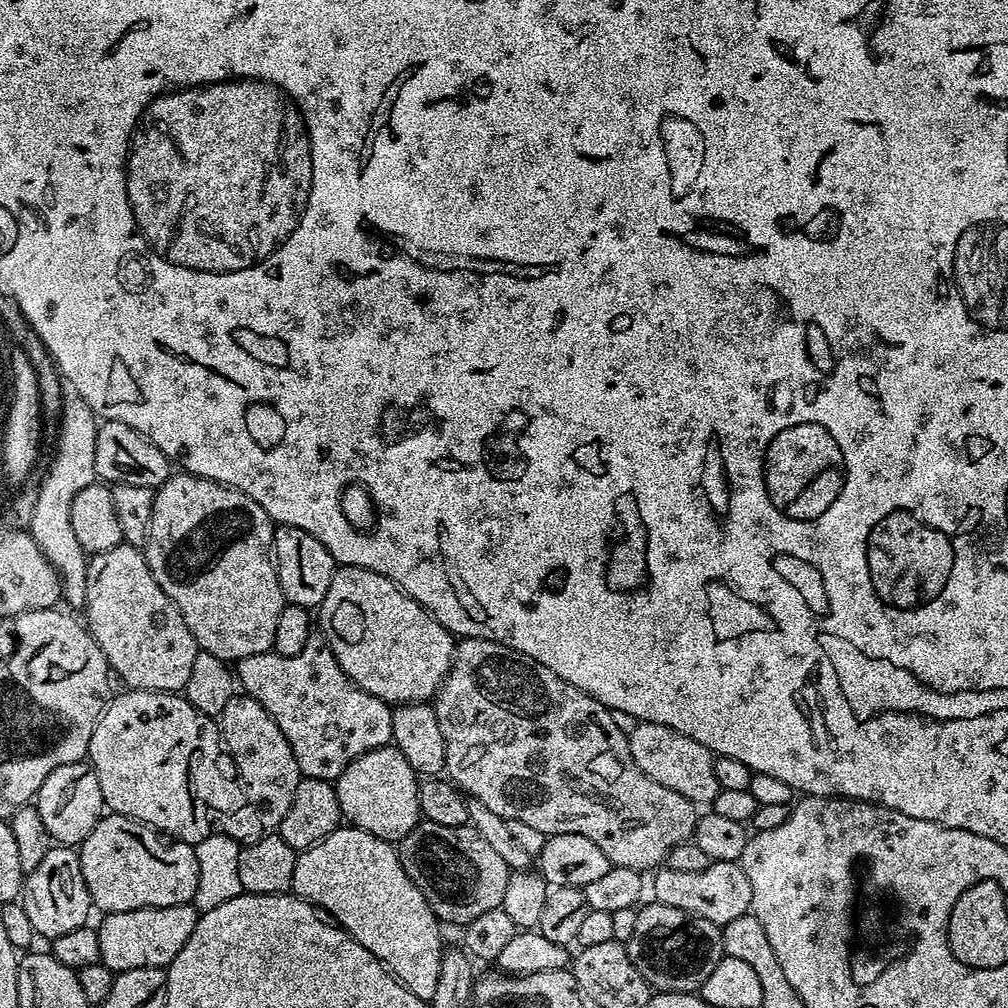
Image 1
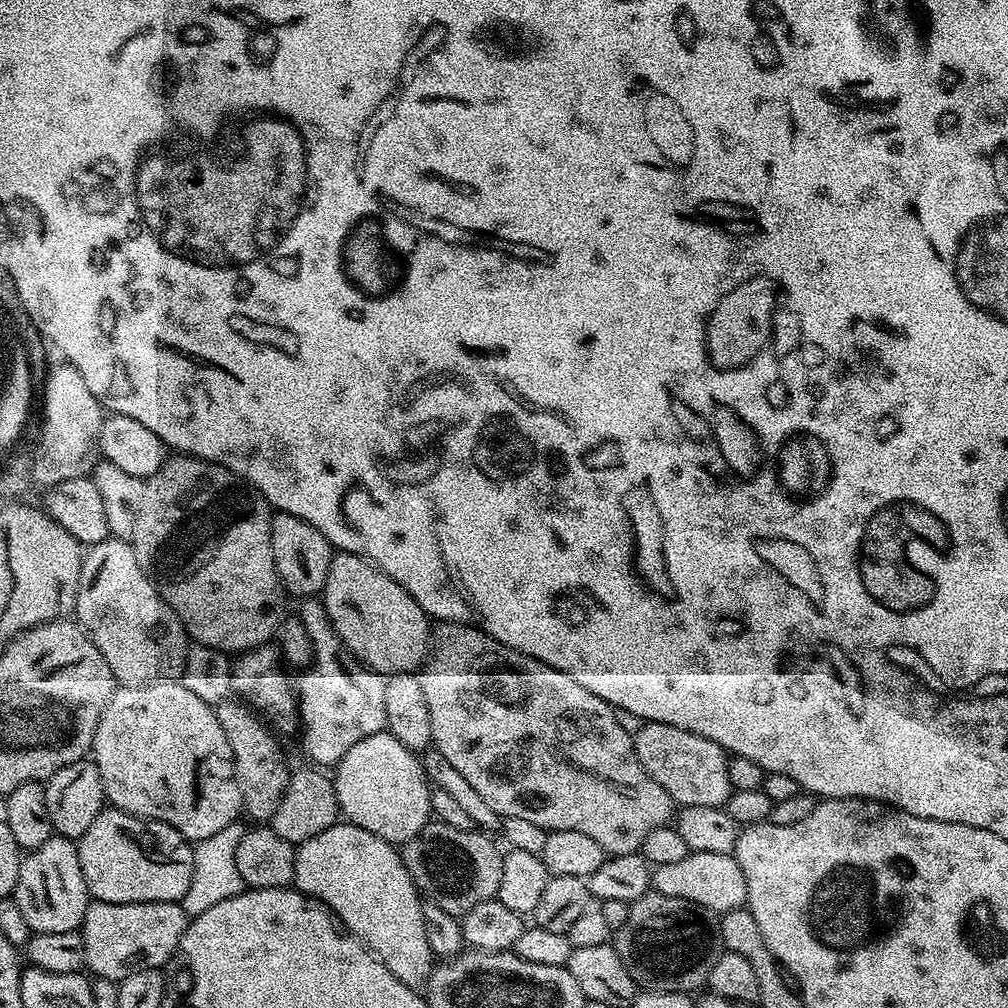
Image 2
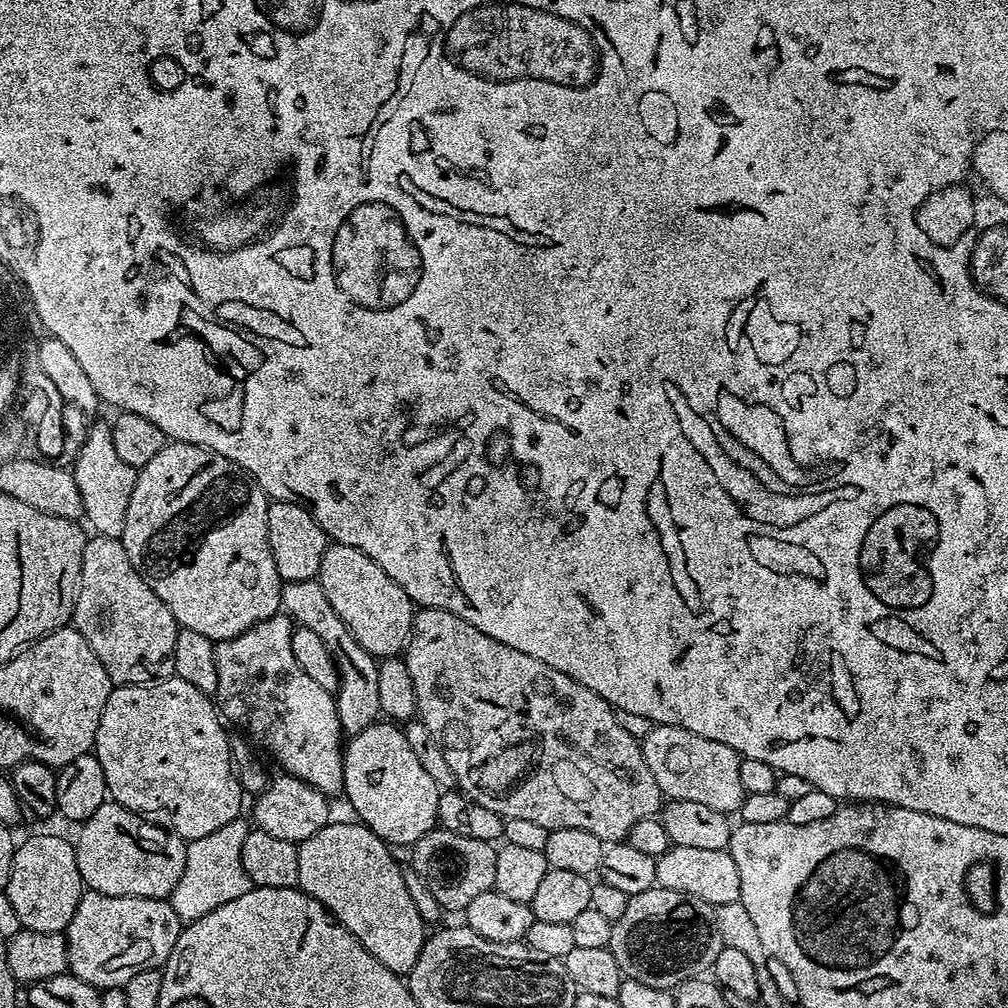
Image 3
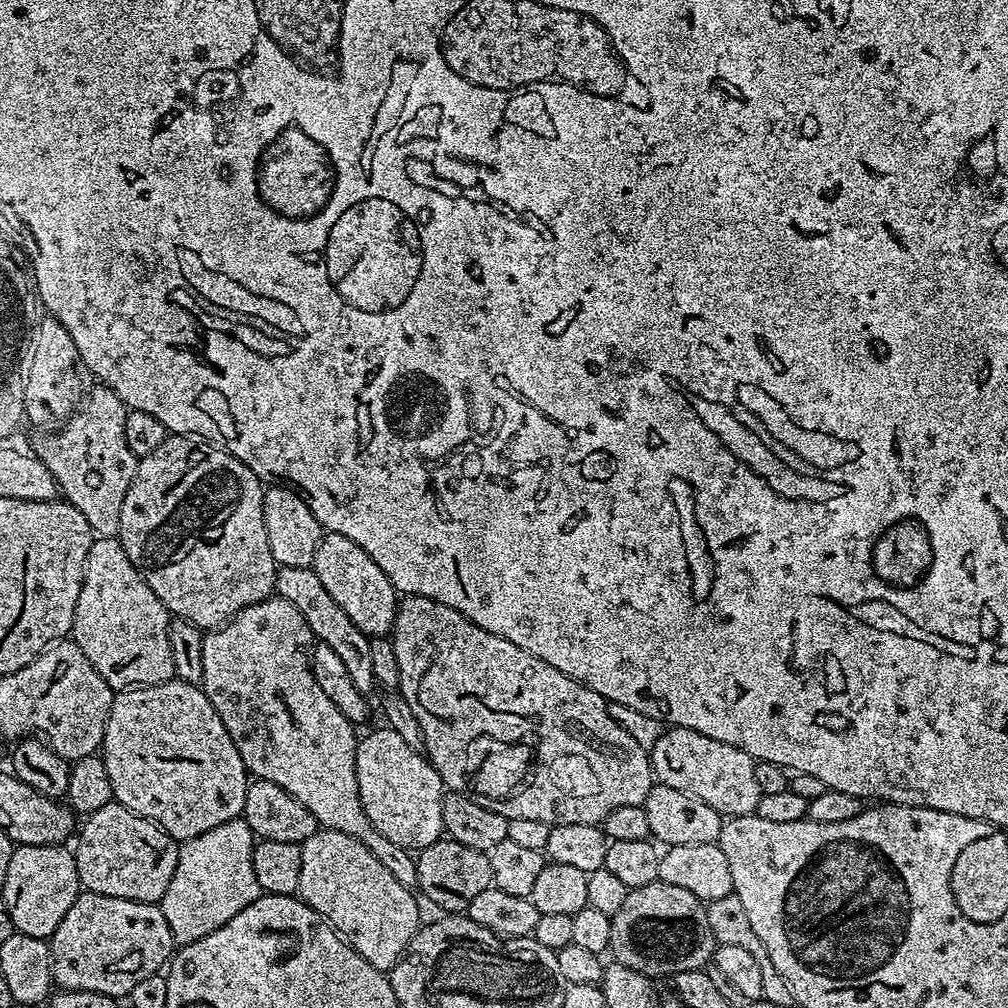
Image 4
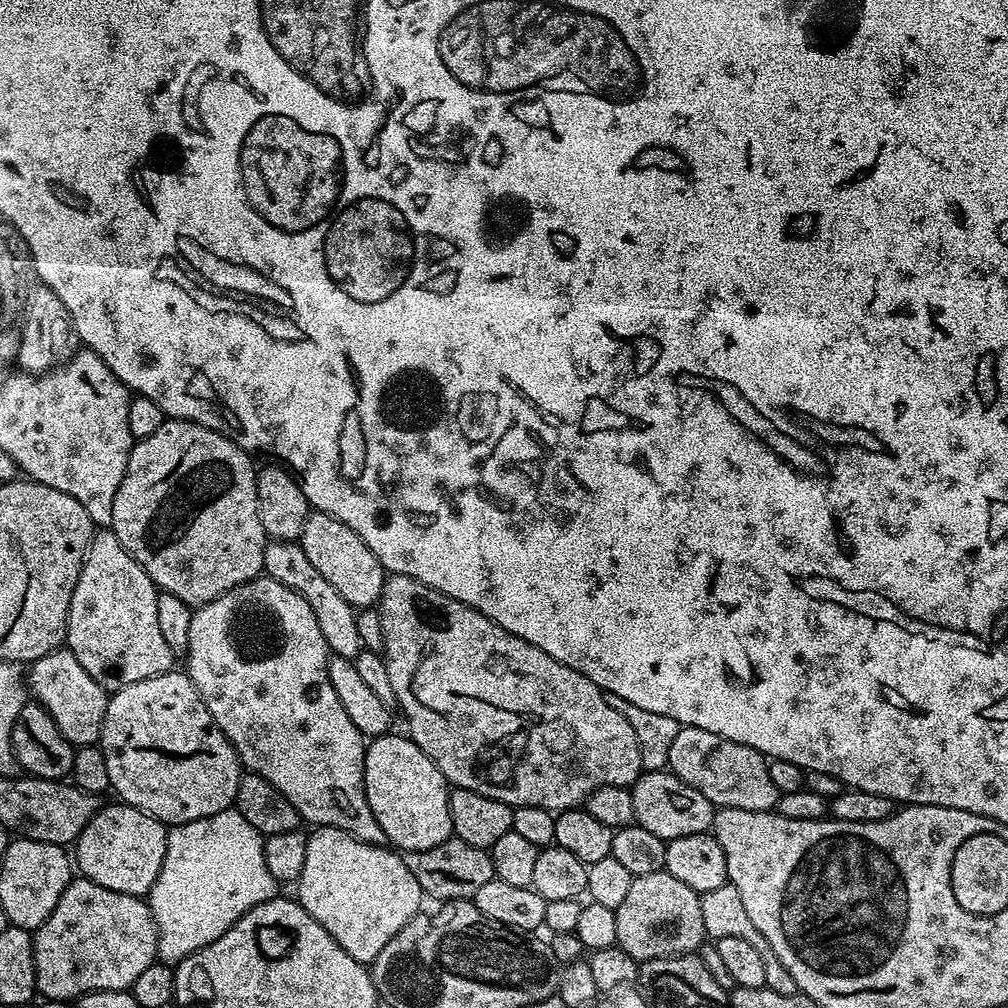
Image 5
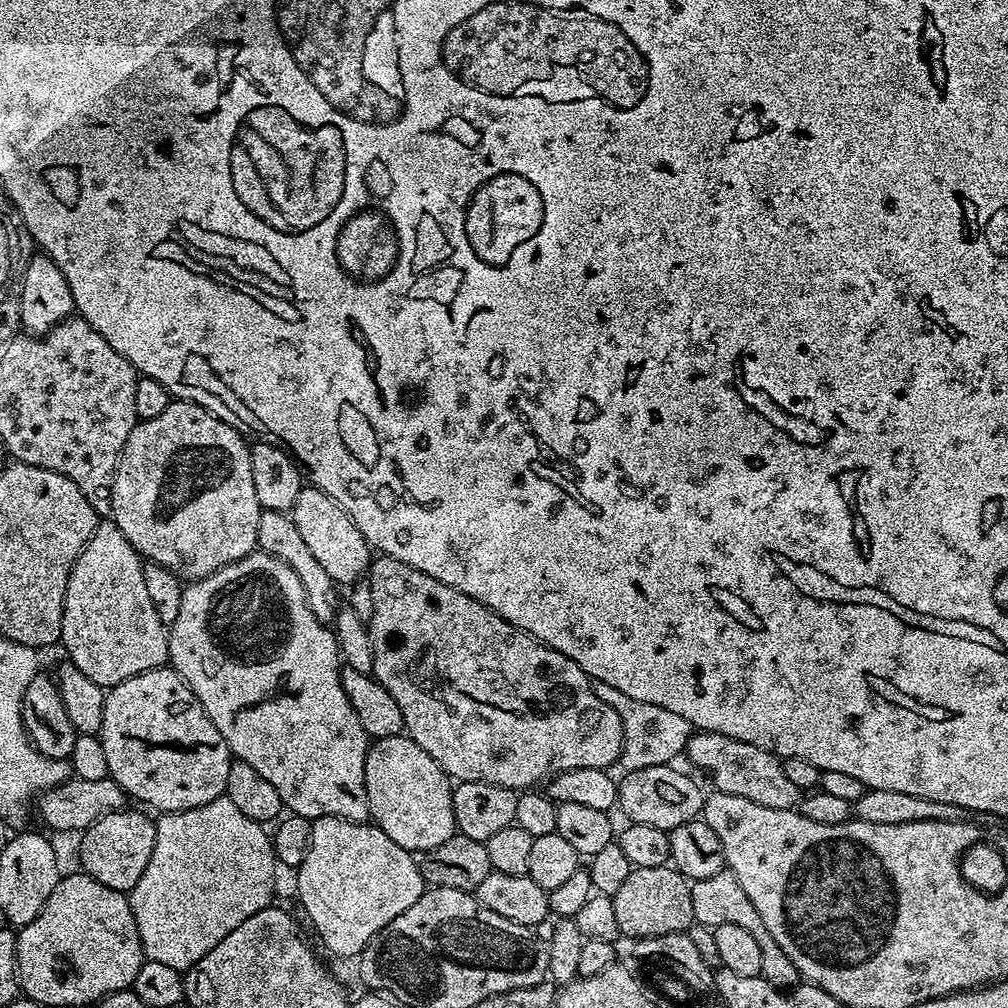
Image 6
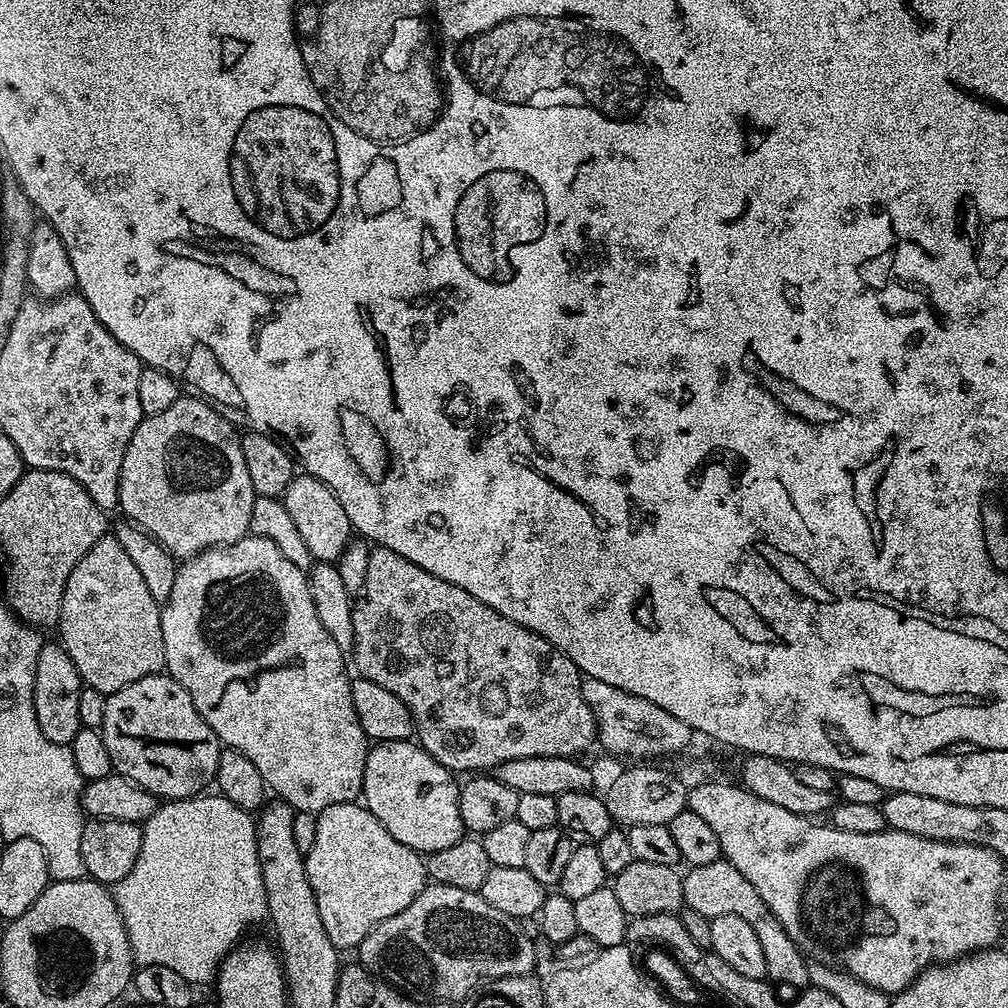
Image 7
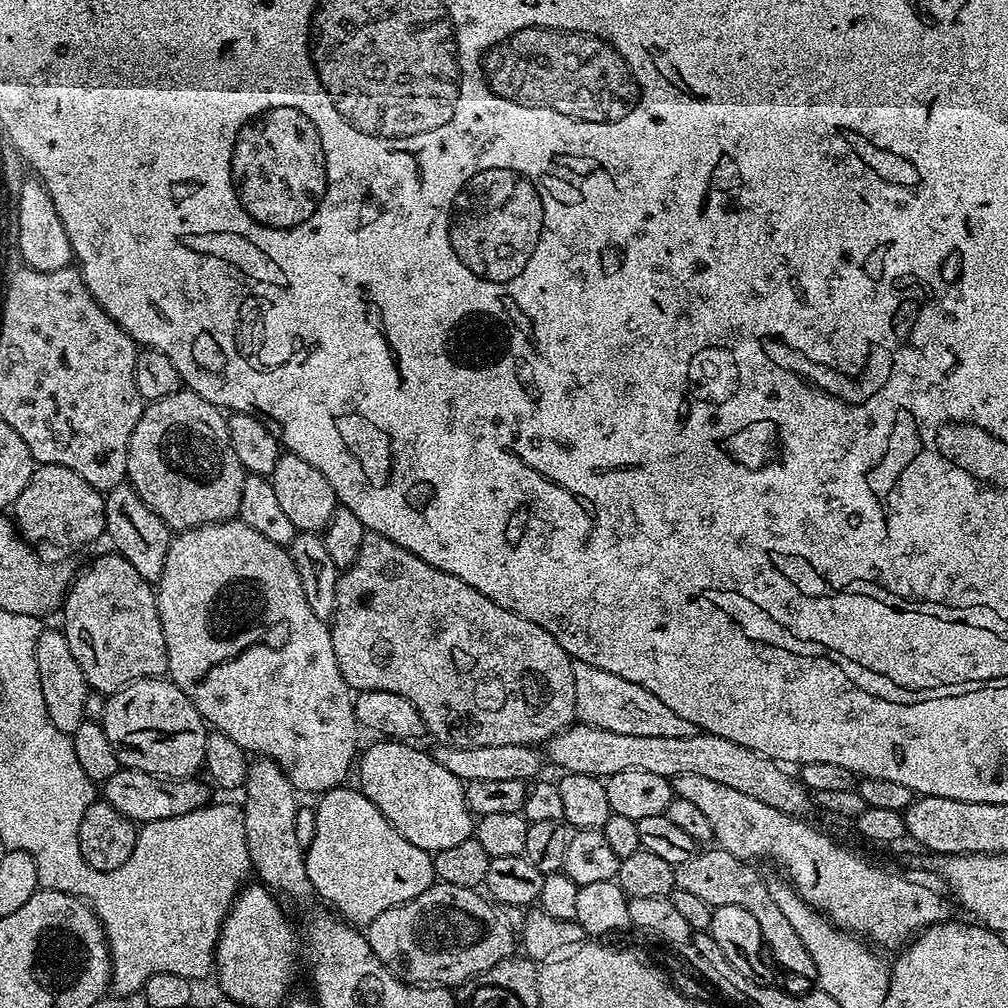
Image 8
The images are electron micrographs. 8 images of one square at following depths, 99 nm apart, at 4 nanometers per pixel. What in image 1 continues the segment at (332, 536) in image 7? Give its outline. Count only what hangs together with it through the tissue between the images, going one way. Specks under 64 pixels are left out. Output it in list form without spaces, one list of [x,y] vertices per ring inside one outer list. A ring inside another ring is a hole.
[[[343,566],[337,567],[336,573],[330,578],[330,590],[326,590],[326,598],[318,606],[318,613],[319,612],[320,624],[318,624],[318,628],[319,631],[324,634],[330,634],[330,636],[324,636],[325,638],[332,638],[332,641],[328,643],[329,646],[336,646],[336,648],[338,648],[338,646],[342,646],[342,644],[346,644],[348,640],[358,638],[358,636],[376,636],[376,638],[382,638],[384,642],[398,642],[398,660],[394,660],[394,674],[364,674],[364,676],[366,676],[366,691],[370,694],[374,694],[374,698],[383,700],[385,705],[398,705],[398,698],[408,698],[408,704],[422,704],[431,701],[436,693],[439,692],[440,685],[443,684],[445,678],[453,671],[454,665],[452,663],[452,656],[456,653],[457,641],[454,639],[452,633],[444,629],[421,604],[414,602],[414,598],[410,598],[397,584],[390,582],[390,578],[386,578],[374,570],[366,570],[365,568],[345,568]]]

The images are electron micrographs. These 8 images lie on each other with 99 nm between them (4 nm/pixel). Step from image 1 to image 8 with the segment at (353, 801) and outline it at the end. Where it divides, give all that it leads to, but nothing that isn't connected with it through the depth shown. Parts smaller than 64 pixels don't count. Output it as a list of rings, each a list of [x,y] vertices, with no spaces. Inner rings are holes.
[[[383,738],[363,749],[358,760],[358,787],[393,826],[422,850],[438,853],[458,842],[466,842],[474,832],[474,817],[468,808],[465,781],[458,779],[446,766],[436,761],[435,755],[419,752],[408,742]]]

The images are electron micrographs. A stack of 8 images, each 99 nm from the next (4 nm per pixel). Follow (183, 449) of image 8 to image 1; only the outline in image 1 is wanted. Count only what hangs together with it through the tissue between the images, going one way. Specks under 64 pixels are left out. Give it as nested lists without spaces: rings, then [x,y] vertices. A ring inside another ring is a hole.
[[[180,470],[169,476],[167,481],[155,489],[152,517],[148,527],[148,539],[144,541],[142,551],[150,566],[150,574],[154,574],[154,582],[158,582],[158,586],[162,586],[162,590],[166,594],[166,598],[170,598],[170,602],[174,602],[174,606],[178,606],[190,634],[194,634],[196,647],[199,651],[214,654],[218,659],[225,662],[233,662],[232,660],[248,662],[253,658],[263,657],[260,656],[263,652],[271,653],[273,651],[278,618],[281,617],[286,605],[284,591],[278,582],[278,574],[276,573],[276,561],[272,546],[273,531],[274,522],[266,514],[266,510],[262,506],[258,506],[258,502],[254,502],[254,498],[250,498],[245,492],[237,488],[231,488],[225,484],[219,484],[213,480],[207,480],[201,476]]]

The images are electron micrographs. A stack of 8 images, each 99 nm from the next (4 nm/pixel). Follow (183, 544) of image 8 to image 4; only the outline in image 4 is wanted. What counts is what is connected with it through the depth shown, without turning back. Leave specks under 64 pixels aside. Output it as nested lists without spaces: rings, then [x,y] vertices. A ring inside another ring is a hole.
[[[275,594],[267,596],[264,600],[247,604],[245,608],[233,611],[227,622],[221,624],[218,628],[204,632],[200,684],[204,689],[204,693],[210,698],[218,718],[222,718],[222,722],[234,742],[234,746],[238,746],[238,754],[242,754],[242,762],[245,768],[255,779],[269,780],[274,782],[274,786],[282,786],[282,790],[286,790],[294,798],[298,798],[298,802],[302,802],[302,806],[306,806],[306,810],[310,810],[310,814],[314,814],[317,825],[324,828],[332,828],[336,832],[350,834],[352,838],[365,844],[378,858],[378,862],[382,862],[382,866],[386,866],[386,870],[390,870],[390,874],[394,874],[394,878],[398,878],[398,882],[402,882],[402,886],[415,889],[418,885],[418,870],[416,869],[413,853],[409,849],[390,842],[390,838],[378,834],[378,830],[372,825],[370,818],[366,818],[366,810],[362,810],[362,798],[358,794],[358,778],[356,777],[358,732],[350,721],[344,717],[342,710],[338,710],[338,706],[334,706],[334,702],[330,702],[330,698],[326,698],[326,693],[322,690],[322,686],[318,686],[318,682],[314,682],[314,674],[309,664],[310,649],[313,643],[314,637],[310,626],[302,618],[300,611],[286,598]]]

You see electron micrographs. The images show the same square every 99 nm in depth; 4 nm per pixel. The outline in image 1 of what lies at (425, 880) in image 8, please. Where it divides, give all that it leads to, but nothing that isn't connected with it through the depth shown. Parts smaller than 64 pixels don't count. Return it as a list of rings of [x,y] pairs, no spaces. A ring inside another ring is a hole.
[[[336,827],[329,836],[322,838],[314,846],[303,849],[297,855],[294,862],[292,892],[327,913],[363,948],[370,950],[370,954],[374,954],[374,958],[378,958],[381,964],[418,999],[430,1002],[434,998],[434,990],[438,990],[438,970],[442,970],[442,932],[412,932],[408,940],[400,940],[400,944],[388,944],[388,916],[384,916],[384,908],[388,908],[388,904],[428,904],[418,886],[410,882],[406,870],[402,870],[400,853],[389,841],[361,828]]]

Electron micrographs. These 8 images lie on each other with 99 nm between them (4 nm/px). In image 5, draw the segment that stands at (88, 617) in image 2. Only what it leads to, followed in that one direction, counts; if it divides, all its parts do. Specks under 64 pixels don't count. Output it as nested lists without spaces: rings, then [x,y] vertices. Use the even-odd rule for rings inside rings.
[[[111,530],[97,531],[88,544],[88,553],[84,556],[84,565],[70,598],[66,647],[72,651],[74,658],[78,658],[78,662],[82,662],[82,670],[86,670],[86,674],[90,674],[90,678],[106,690],[152,678],[173,667],[170,646],[166,646],[166,638],[162,638],[162,629],[158,626],[158,589],[146,570],[130,558],[126,546],[118,542]]]

